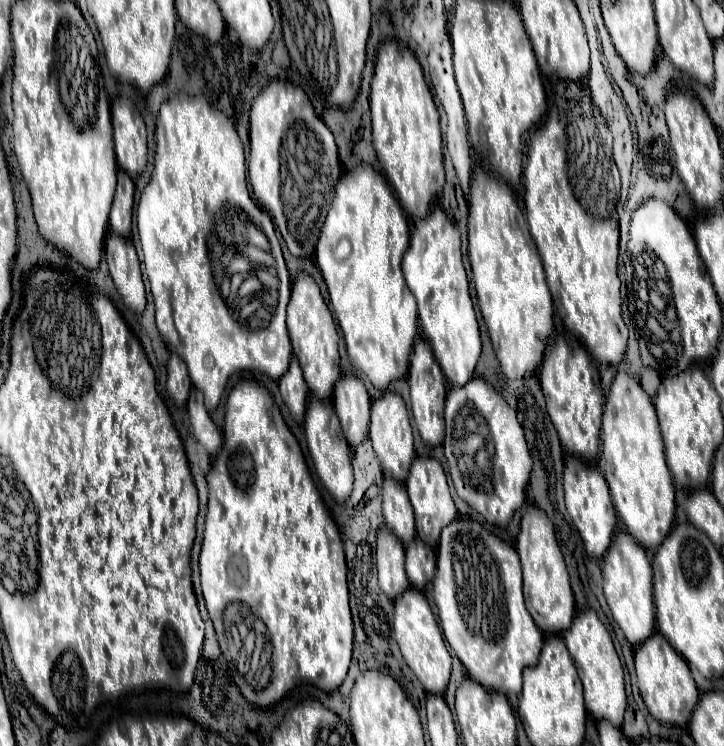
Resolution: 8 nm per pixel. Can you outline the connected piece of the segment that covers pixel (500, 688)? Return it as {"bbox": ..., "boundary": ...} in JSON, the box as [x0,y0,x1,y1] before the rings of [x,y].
{"bbox":[433,518,545,694],"boundary":[[[457,518],[445,526],[437,548],[433,600],[449,646],[475,682],[503,694],[519,694],[523,668],[537,664],[545,642],[523,600],[519,554],[471,518]]]}

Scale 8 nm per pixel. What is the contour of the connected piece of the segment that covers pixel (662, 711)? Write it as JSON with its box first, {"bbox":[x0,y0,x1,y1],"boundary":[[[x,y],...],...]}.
{"bbox":[635,632,699,726],"boundary":[[[655,632],[651,638],[639,644],[639,648],[635,650],[635,670],[643,702],[649,708],[651,716],[663,724],[675,724],[675,726],[687,724],[697,704],[699,690],[695,686],[687,662],[683,660],[683,656],[679,656],[679,652],[675,652],[675,648],[671,648],[671,644],[663,634]]]}

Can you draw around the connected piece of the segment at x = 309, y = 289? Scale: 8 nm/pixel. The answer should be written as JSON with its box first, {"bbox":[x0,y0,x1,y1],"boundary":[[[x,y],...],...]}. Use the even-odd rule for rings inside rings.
{"bbox":[287,272,341,400],"boundary":[[[301,272],[291,290],[291,300],[287,304],[287,330],[293,344],[293,354],[297,356],[299,364],[303,364],[303,374],[307,376],[307,386],[311,388],[313,396],[319,396],[319,400],[327,400],[333,396],[333,386],[341,376],[339,370],[339,334],[333,320],[333,314],[329,312],[319,284],[315,278],[307,272]]]}

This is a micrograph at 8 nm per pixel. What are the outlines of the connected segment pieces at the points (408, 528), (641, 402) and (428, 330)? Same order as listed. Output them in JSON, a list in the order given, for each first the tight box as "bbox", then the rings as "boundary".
[{"bbox":[383,478,415,544],"boundary":[[[393,478],[383,482],[383,516],[387,528],[403,542],[409,544],[415,538],[415,516],[405,490],[405,484]]]},{"bbox":[601,372,675,548],"boundary":[[[619,372],[609,388],[601,426],[601,464],[613,506],[627,532],[631,532],[643,548],[657,548],[673,526],[675,488],[671,470],[665,462],[655,406],[633,374]]]},{"bbox":[403,206,481,386],"boundary":[[[435,206],[425,218],[417,220],[411,246],[403,256],[403,274],[409,290],[417,298],[423,336],[433,346],[433,354],[453,386],[465,386],[475,372],[481,356],[479,324],[469,296],[469,280],[461,262],[459,230],[449,222],[441,206]]]}]

